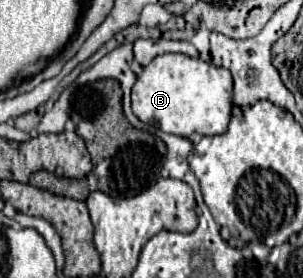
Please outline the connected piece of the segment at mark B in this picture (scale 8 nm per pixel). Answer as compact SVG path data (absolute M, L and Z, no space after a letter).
M164 53L152 59L150 65L144 67L142 75L132 87L132 111L142 123L158 125L164 133L190 137L192 133L200 135L222 135L228 129L232 109L232 75L224 67L216 67L212 63L204 63L200 59L192 59L182 53Z

